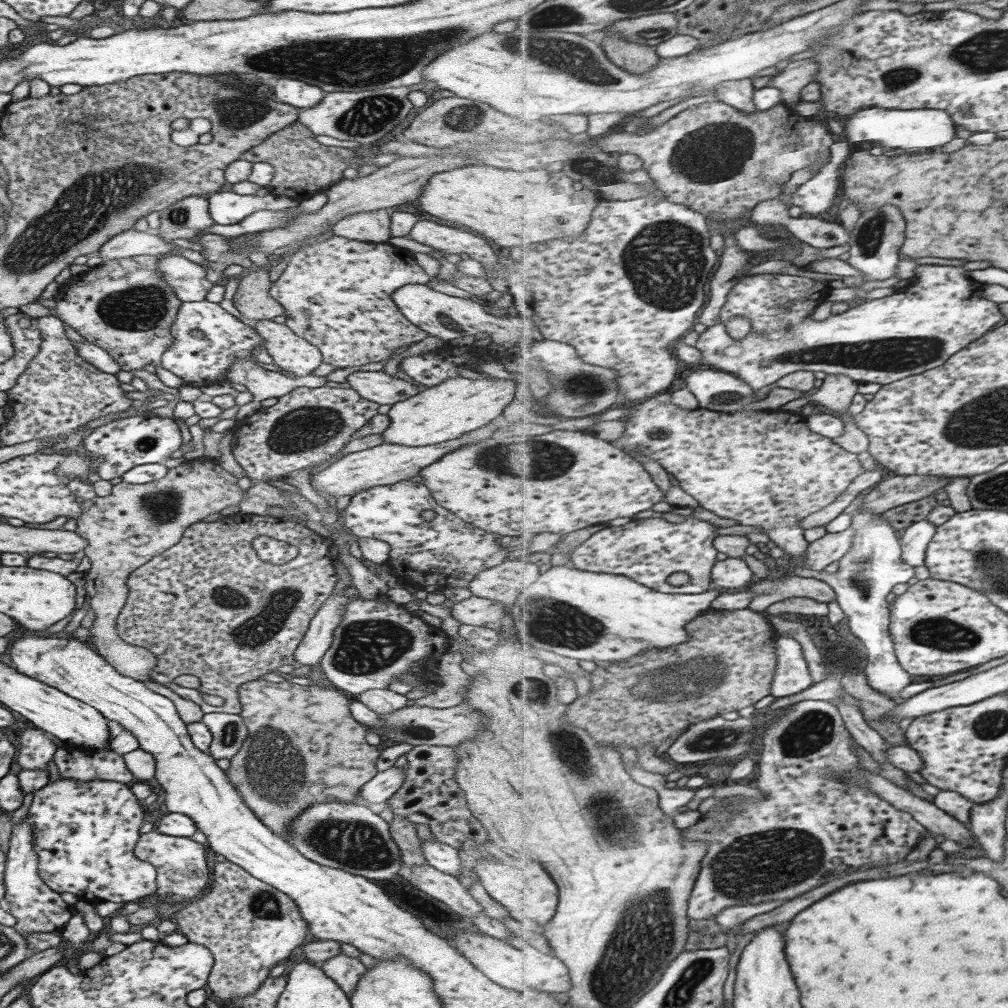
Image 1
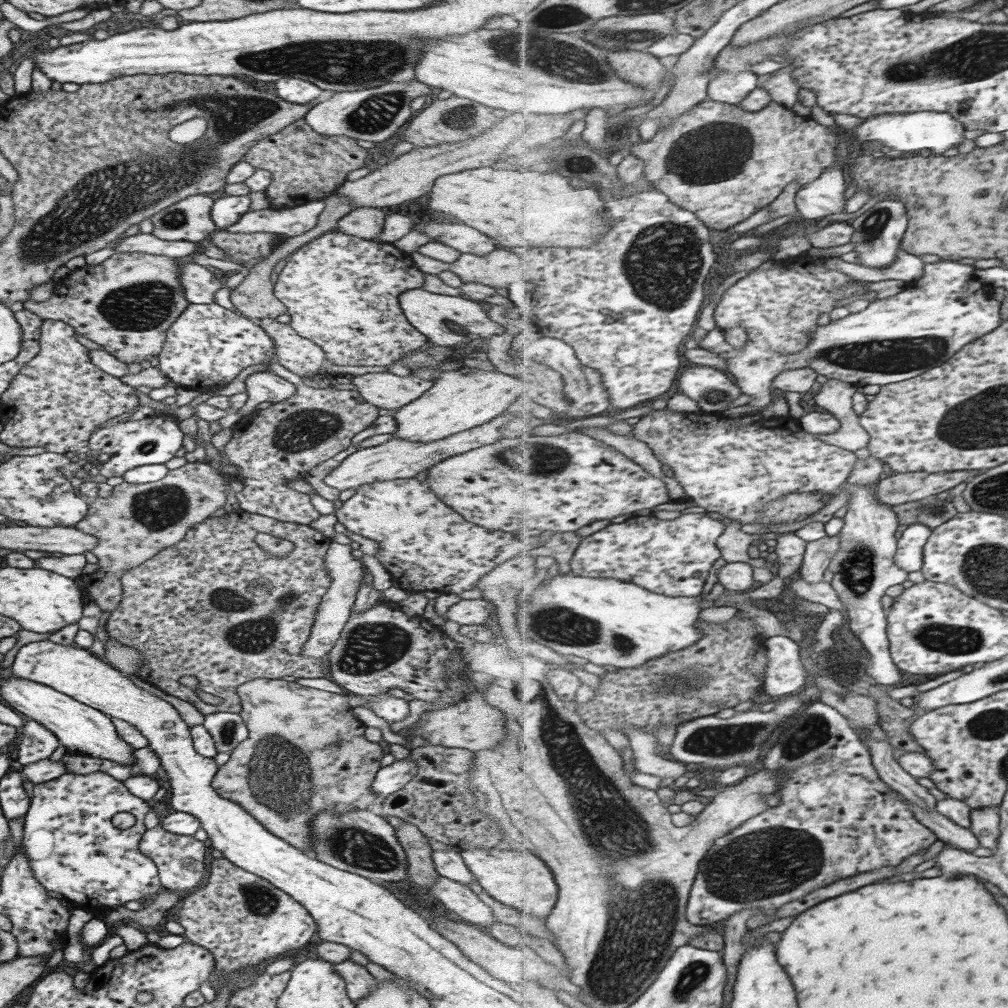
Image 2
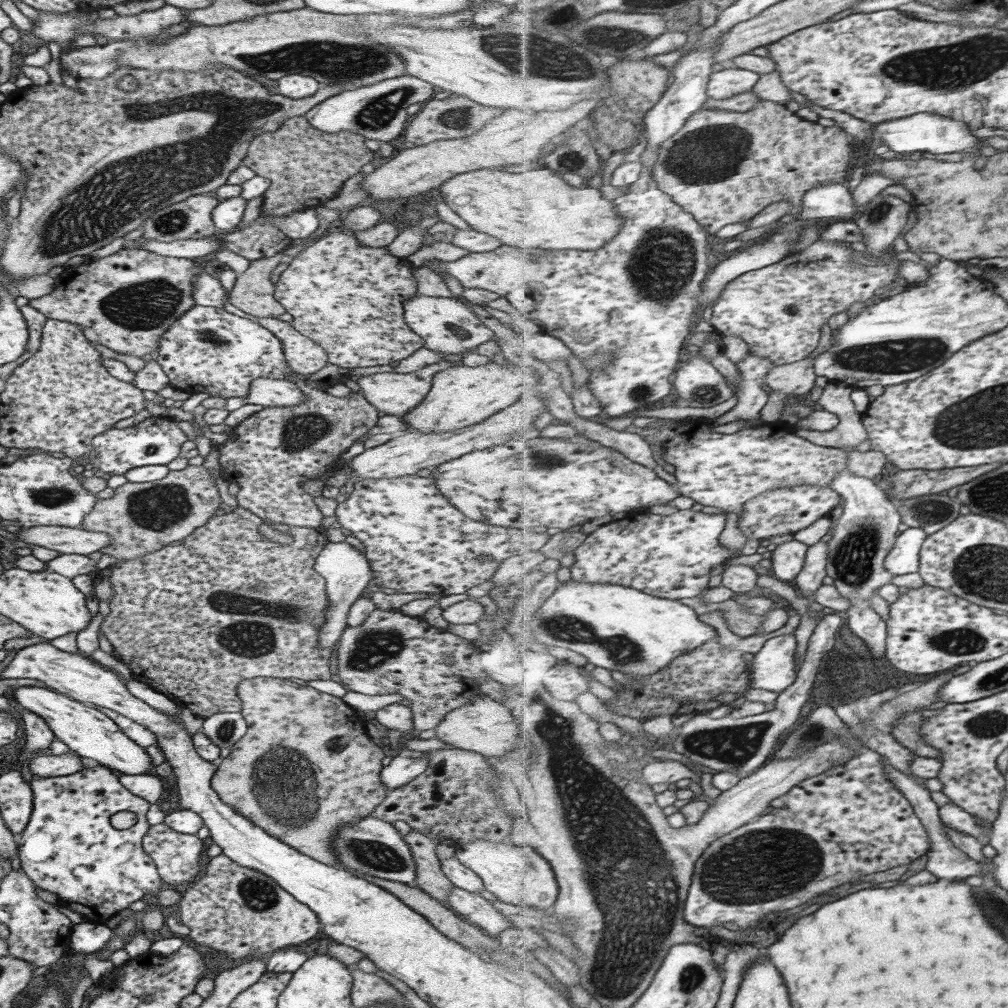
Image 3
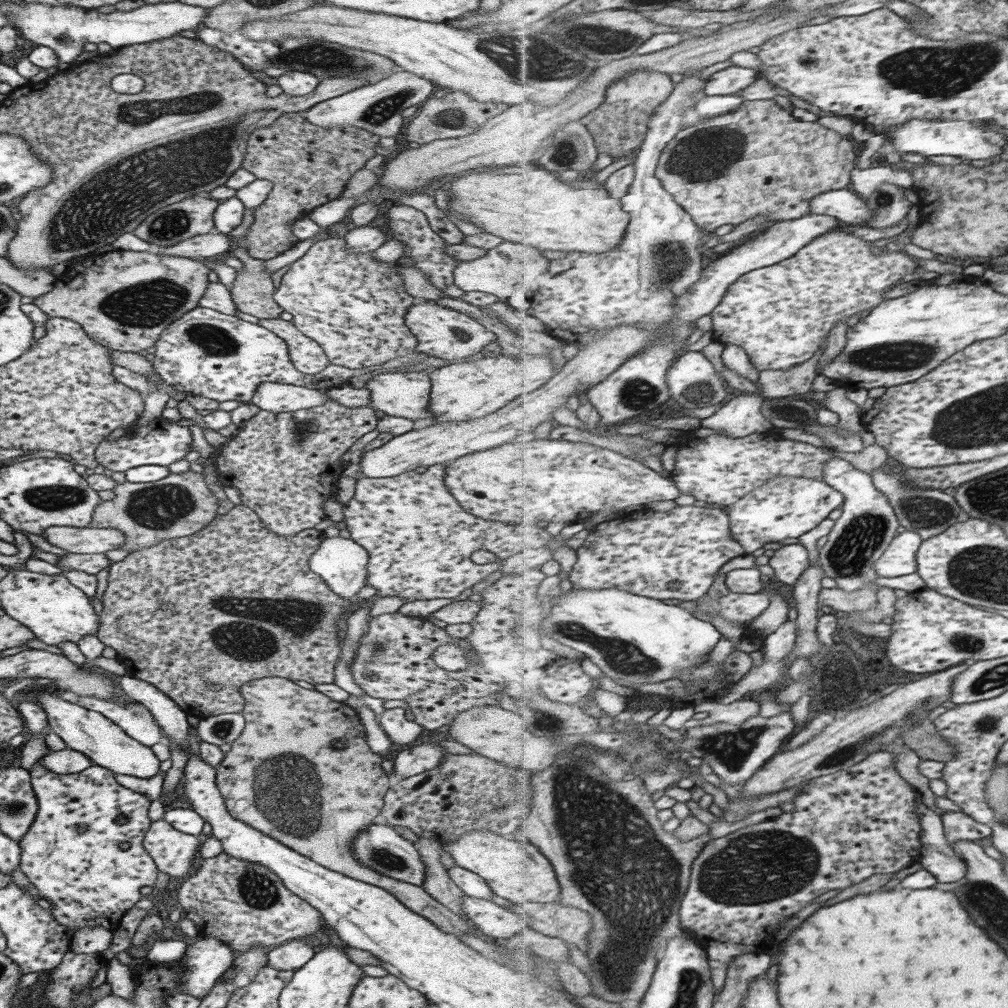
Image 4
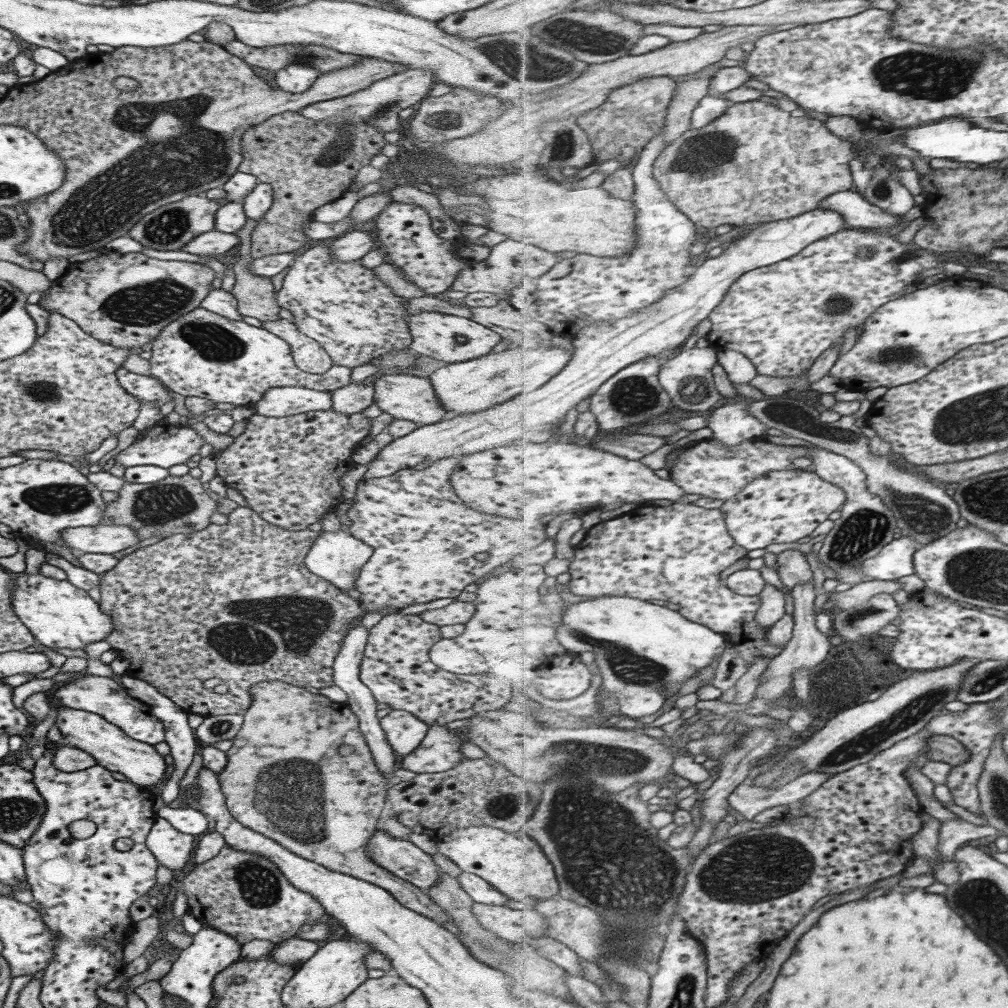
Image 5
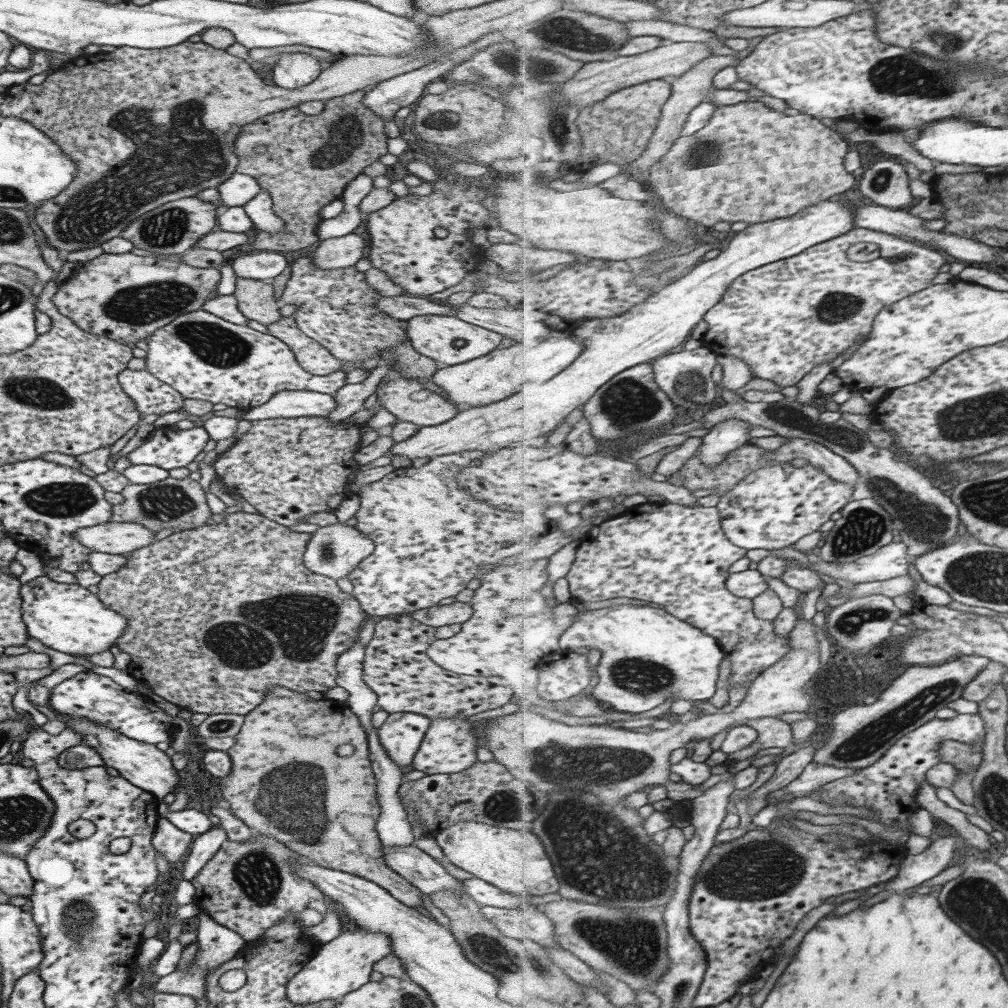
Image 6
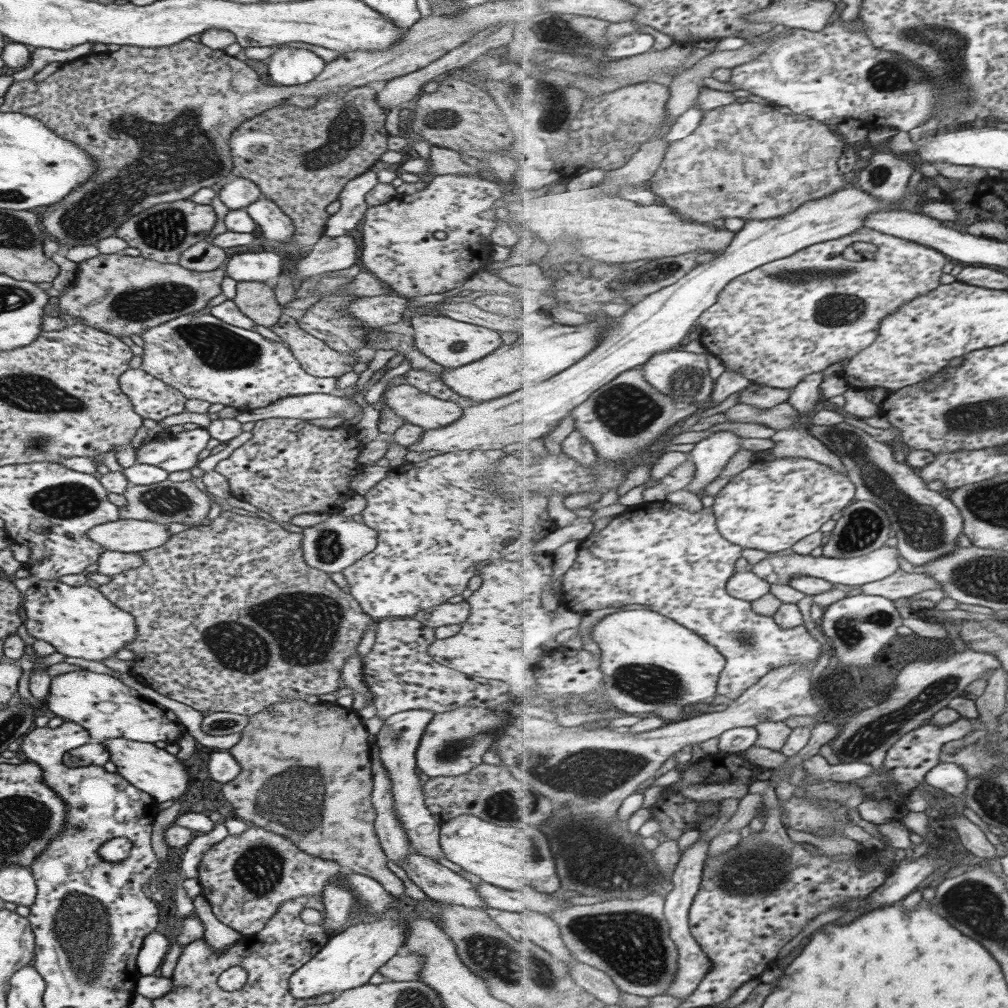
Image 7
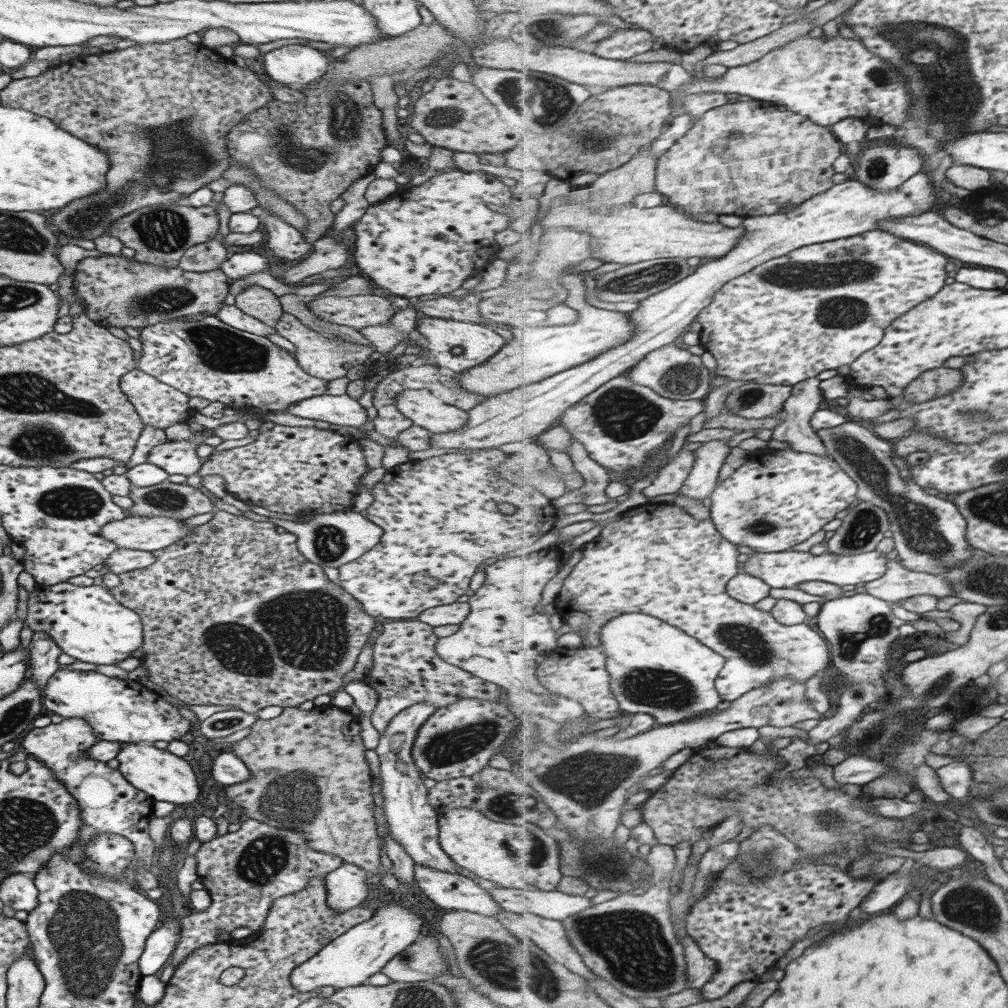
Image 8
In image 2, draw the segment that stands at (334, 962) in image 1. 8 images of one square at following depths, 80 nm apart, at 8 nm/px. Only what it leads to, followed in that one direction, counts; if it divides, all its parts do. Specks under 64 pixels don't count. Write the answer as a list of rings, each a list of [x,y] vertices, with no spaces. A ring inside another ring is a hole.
[[[350,959],[332,963],[333,970],[344,980],[346,995],[356,1003],[360,998],[368,995],[376,985],[364,966],[353,963]]]

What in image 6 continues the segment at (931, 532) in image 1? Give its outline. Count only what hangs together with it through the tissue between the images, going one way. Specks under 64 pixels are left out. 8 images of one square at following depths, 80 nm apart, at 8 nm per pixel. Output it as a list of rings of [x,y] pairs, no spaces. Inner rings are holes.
[[[899,541],[887,544],[887,546],[880,548],[875,554],[863,556],[855,562],[849,562],[847,565],[837,565],[837,562],[825,562],[821,559],[820,561],[816,562],[816,564],[810,564],[809,567],[807,564],[799,564],[799,566],[803,566],[803,568],[809,568],[809,570],[813,570],[813,572],[821,574],[826,579],[833,576],[844,579],[847,582],[859,584],[891,580],[899,576],[905,576],[906,574],[909,574],[910,563],[911,562],[909,562],[908,558],[908,548],[905,543]]]

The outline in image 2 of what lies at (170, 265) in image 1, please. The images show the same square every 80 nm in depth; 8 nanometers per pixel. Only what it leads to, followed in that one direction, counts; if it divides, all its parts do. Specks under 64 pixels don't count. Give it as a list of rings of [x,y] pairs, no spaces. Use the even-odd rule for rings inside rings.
[[[184,259],[178,266],[179,284],[183,297],[190,304],[213,304],[214,293],[222,288],[222,277],[189,259]]]

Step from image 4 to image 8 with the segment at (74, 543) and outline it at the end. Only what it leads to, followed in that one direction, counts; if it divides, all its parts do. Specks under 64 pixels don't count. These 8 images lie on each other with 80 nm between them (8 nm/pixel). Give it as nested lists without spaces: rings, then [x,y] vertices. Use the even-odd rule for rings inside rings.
[[[126,516],[107,522],[99,529],[100,536],[112,542],[116,548],[153,552],[177,542],[193,528],[181,525],[184,520],[174,518]]]

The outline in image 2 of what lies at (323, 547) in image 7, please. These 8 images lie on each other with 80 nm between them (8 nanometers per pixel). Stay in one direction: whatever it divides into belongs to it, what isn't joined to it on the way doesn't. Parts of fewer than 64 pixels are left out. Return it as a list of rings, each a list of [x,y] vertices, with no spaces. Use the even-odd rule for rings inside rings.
[[[330,541],[326,553],[323,554],[323,567],[331,577],[330,585],[326,593],[321,597],[319,606],[314,614],[314,619],[307,640],[302,644],[300,654],[307,658],[325,656],[331,650],[339,636],[339,631],[347,622],[352,604],[356,599],[356,592],[360,582],[365,578],[365,572],[369,565],[361,563],[353,556],[353,550],[349,545],[343,545]]]

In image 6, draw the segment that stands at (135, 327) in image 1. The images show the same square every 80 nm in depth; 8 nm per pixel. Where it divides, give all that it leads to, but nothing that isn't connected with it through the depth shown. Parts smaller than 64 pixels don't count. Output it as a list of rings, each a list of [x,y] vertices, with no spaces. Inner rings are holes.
[[[103,252],[87,262],[74,265],[70,277],[63,278],[63,282],[58,283],[52,304],[59,315],[69,318],[83,332],[104,336],[123,345],[135,345],[137,341],[143,341],[153,331],[166,326],[175,318],[200,310],[204,302],[215,294],[219,280],[216,268],[195,268],[179,260],[137,256],[131,252]]]

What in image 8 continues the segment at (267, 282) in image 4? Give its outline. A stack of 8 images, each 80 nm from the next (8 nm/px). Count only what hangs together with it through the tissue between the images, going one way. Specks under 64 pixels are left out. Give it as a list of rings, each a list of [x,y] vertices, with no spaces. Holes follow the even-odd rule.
[[[253,284],[235,296],[234,306],[267,327],[273,327],[282,314],[276,293]]]

